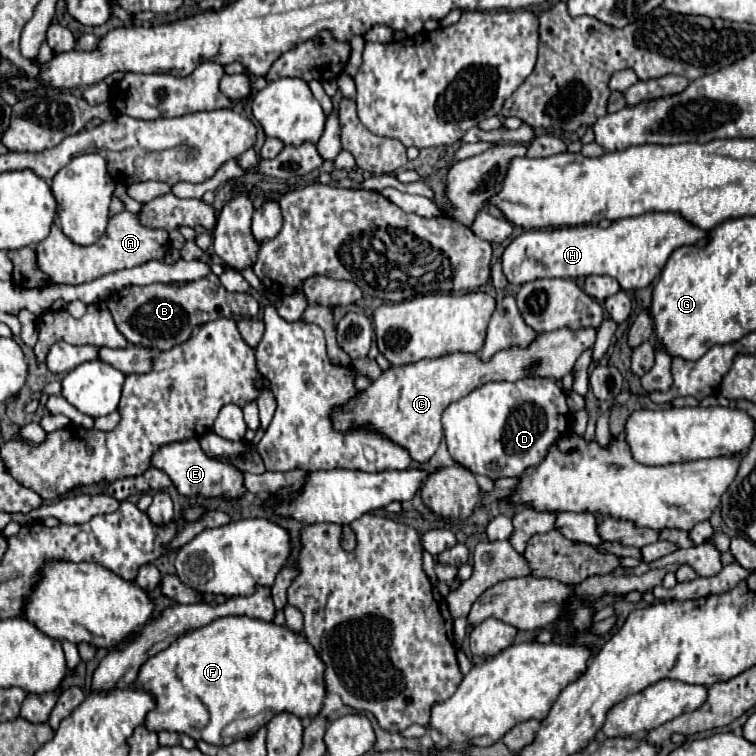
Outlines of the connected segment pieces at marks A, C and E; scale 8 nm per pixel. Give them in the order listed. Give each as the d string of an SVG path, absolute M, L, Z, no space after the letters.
M122 211L114 217L110 217L106 233L94 245L88 245L88 247L82 247L82 245L76 245L74 241L70 241L62 233L58 223L54 223L52 233L36 245L36 257L38 257L38 267L52 279L52 283L80 285L80 283L94 281L102 275L120 271L120 269L142 265L150 259L164 259L168 245L170 245L168 231L144 227L138 221L138 215L134 215L130 211Z
M592 327L578 331L558 329L552 333L540 333L528 347L510 347L498 351L490 361L482 361L476 353L446 353L436 359L422 359L418 363L390 367L380 379L372 381L368 389L352 399L350 405L336 411L334 427L338 431L348 431L348 427L354 425L370 425L384 437L408 449L414 461L428 463L444 437L440 417L450 403L466 397L470 391L490 381L520 381L526 377L562 381L562 377L574 367L580 353L592 347L594 341L596 329Z
M186 439L186 441L176 441L170 445L160 447L152 455L152 467L164 471L172 483L176 485L178 493L190 497L190 495L202 495L202 497L240 497L246 487L242 481L242 471L236 469L234 465L224 465L216 459L210 459L202 449L198 449L198 439Z

